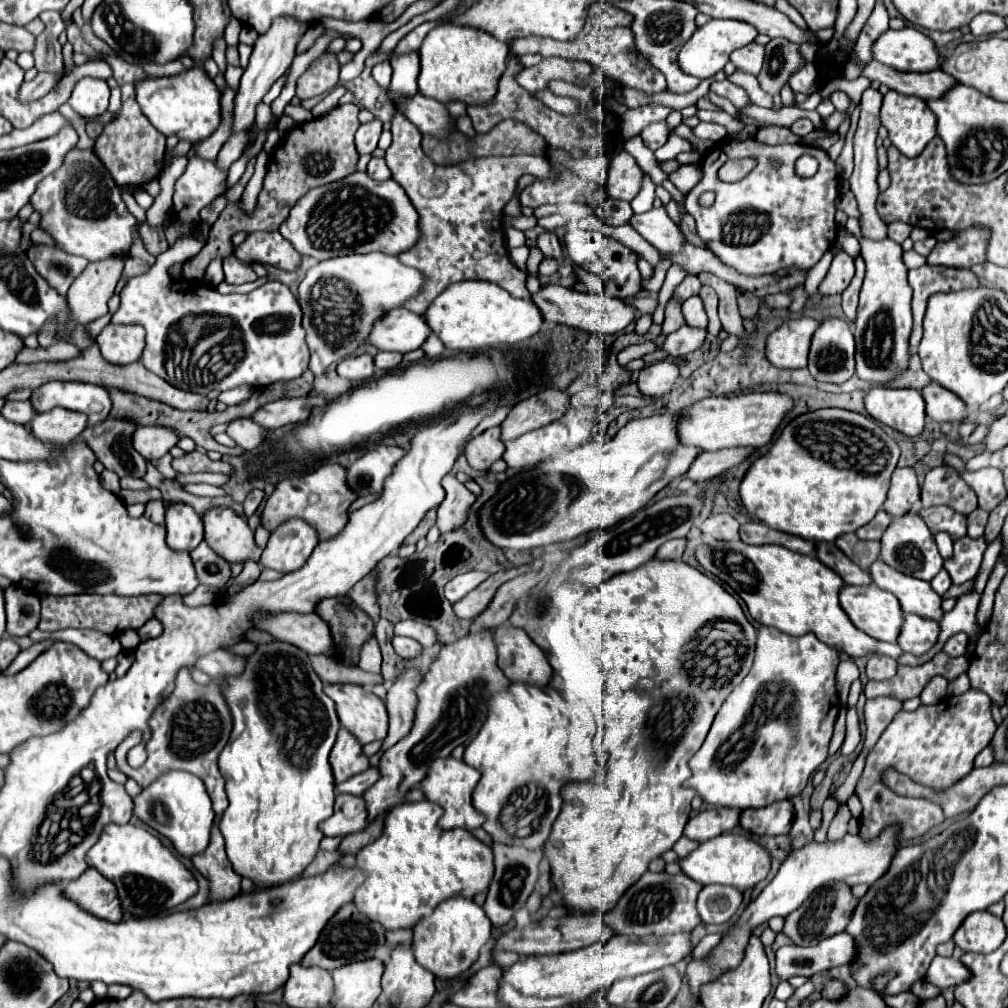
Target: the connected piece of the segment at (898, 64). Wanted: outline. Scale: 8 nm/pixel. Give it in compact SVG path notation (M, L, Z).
M903 27L899 31L887 29L873 43L871 51L873 51L875 61L889 65L889 67L895 67L899 71L933 71L935 67L939 67L939 55L937 55L935 43L927 35L923 35L921 31L917 31L913 27Z

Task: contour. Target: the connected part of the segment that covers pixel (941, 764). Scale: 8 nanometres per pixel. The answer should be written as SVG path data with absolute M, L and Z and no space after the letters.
M969 689L957 697L945 697L935 705L921 705L911 713L899 711L891 725L883 731L877 747L867 753L863 773L855 787L855 795L863 805L859 835L873 841L885 827L899 825L897 839L909 841L925 835L935 825L941 825L945 821L941 805L931 803L929 799L907 803L907 797L897 795L881 781L883 773L893 767L895 771L909 775L915 783L935 791L945 791L973 769L975 755L989 745L995 729L997 725L991 715L991 699L977 689Z

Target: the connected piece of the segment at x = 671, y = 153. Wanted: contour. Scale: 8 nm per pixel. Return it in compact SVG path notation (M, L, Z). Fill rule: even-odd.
M671 135L669 141L655 151L655 157L657 157L657 161L669 161L669 159L675 159L683 151L693 151L693 147L685 139Z

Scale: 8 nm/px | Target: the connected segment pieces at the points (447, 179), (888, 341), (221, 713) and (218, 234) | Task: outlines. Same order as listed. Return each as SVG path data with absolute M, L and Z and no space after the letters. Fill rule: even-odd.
M393 103L395 113L391 117L391 133L393 133L393 145L387 149L385 161L387 167L393 173L393 179L405 189L409 201L419 213L419 241L409 249L399 253L399 261L403 265L409 265L423 273L423 287L421 291L411 297L407 303L403 303L405 309L413 313L425 313L429 303L451 283L465 281L465 279L483 279L493 281L501 289L509 291L513 297L529 299L531 293L525 287L527 275L521 273L509 259L509 251L505 245L505 223L503 223L503 207L511 201L511 197L517 191L517 181L521 175L533 175L547 179L549 177L549 163L545 157L533 157L533 155L513 155L513 157L473 157L465 159L457 165L435 165L421 149L421 133L419 129L403 115L401 103Z
M849 218L843 229L857 237L861 246L861 257L867 273L861 287L857 321L855 321L855 343L857 343L857 375L871 383L885 383L903 373L909 365L909 333L913 325L911 317L911 287L907 281L907 267L903 265L903 249L893 239L864 239L857 219Z
M187 669L179 671L173 695L167 697L155 709L155 713L149 719L149 729L151 729L151 737L145 743L147 761L139 769L129 767L129 763L127 763L127 753L135 745L143 743L143 731L133 731L115 751L119 769L127 777L135 779L141 787L149 787L155 779L159 779L167 771L193 773L205 783L207 793L213 801L213 811L217 815L221 815L229 803L227 803L227 793L225 793L225 779L219 773L217 759L219 759L219 753L223 751L223 747L227 745L231 729L233 729L233 717L231 717L229 705L223 697L223 685L219 685L215 681L211 681L209 685L199 685L191 679L191 673Z
M349 103L349 105L337 105L327 117L323 119L313 119L307 123L297 125L287 139L283 139L277 149L273 151L269 165L267 165L267 175L263 181L263 189L257 197L257 205L253 213L244 213L241 210L241 200L237 203L229 203L219 215L217 221L211 226L211 233L205 241L205 247L201 253L187 263L183 263L183 277L191 281L201 281L205 277L207 265L217 257L225 259L229 257L231 237L237 231L277 231L279 225L287 219L287 213L295 205L299 197L303 197L311 187L327 185L333 181L339 181L355 171L359 153L355 149L355 131L359 129L359 119L357 119L359 107Z

